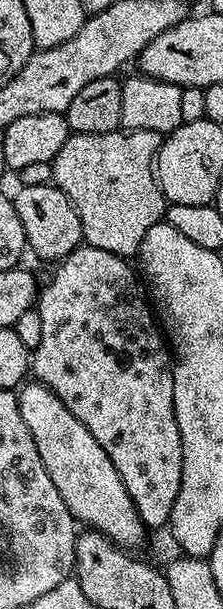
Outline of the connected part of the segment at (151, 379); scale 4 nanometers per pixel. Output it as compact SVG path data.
M82 246L76 248L70 256L65 257L54 267L57 269L54 270L53 277L46 284L44 281L40 285L35 305L39 319L43 321L43 342L39 342L39 346L32 349L31 372L36 383L46 384L59 398L59 402L63 402L63 406L67 406L67 410L71 410L71 414L75 414L75 418L79 418L79 422L83 422L83 426L87 426L87 430L91 430L95 442L99 442L99 446L103 446L103 450L107 450L107 458L111 458L111 466L115 466L115 470L119 470L119 474L123 478L123 486L127 486L127 494L131 494L131 498L135 502L135 510L139 510L139 518L145 523L146 529L164 529L171 518L175 498L179 498L179 484L183 478L183 442L179 438L179 422L175 422L173 356L170 345L155 319L154 309L150 307L143 295L138 273L135 271L134 265L132 268L129 264L132 263L124 256L116 256L107 250Z

